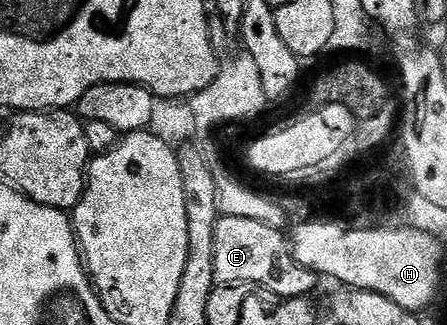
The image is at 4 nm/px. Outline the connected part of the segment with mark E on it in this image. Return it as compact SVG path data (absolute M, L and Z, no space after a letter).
M238 216L221 217L214 229L214 277L217 284L253 283L256 287L265 287L280 301L311 296L318 276L294 258L291 242L282 236L280 229L271 228L262 221Z

